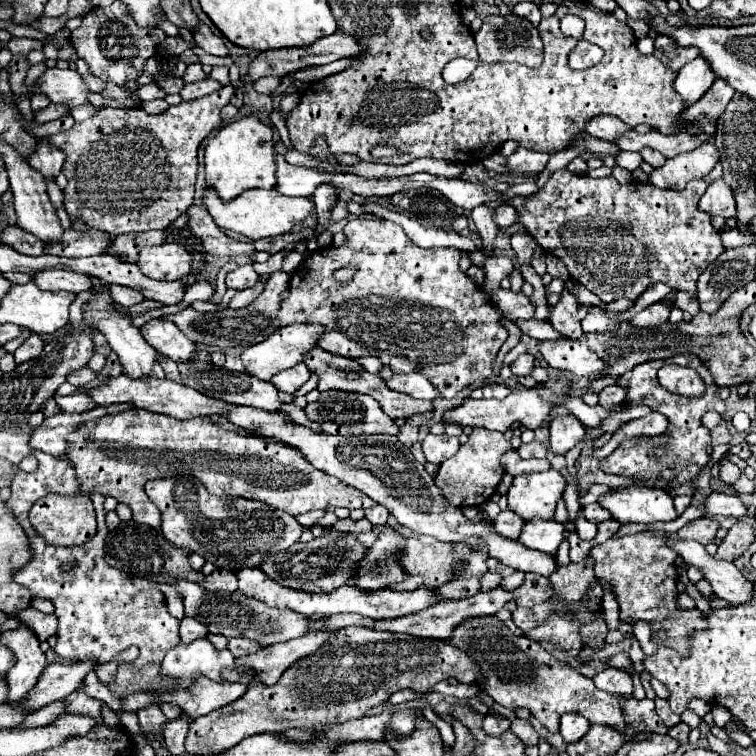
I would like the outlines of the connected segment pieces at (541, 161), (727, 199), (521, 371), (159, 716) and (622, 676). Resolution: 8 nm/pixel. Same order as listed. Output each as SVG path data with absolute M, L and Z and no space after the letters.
M517 148L517 152L507 156L507 172L541 172L547 160L549 154Z
M723 178L713 180L707 186L703 198L699 200L699 208L709 212L711 216L715 216L715 214L719 214L723 218L735 216L737 204L735 204L735 198L733 198L733 190L729 190L729 186L725 184Z
M521 354L513 364L511 364L511 372L513 372L513 376L515 378L519 378L519 376L527 376L527 374L531 374L533 372L533 356L531 354Z
M149 706L149 708L141 710L141 712L137 712L137 716L139 716L141 730L149 732L149 734L161 734L165 724L169 722L159 706Z
M605 668L603 672L599 672L593 678L595 686L599 690L605 690L609 694L623 694L623 696L631 696L633 692L633 682L631 682L631 674L625 670L617 670L617 668Z

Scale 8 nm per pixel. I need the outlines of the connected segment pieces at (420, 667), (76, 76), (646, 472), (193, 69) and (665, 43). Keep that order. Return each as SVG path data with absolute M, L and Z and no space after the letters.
M349 626L337 630L337 634L323 646L323 652L317 652L309 658L303 658L301 662L295 662L277 684L265 686L263 682L249 682L249 690L243 698L237 702L215 710L213 714L201 716L191 722L185 750L189 754L203 754L209 750L221 752L229 750L235 744L239 744L247 736L265 734L265 732L285 732L287 728L315 728L321 724L333 724L333 722L345 722L351 718L361 718L365 710L379 706L387 702L387 698L403 688L409 688L417 694L429 692L437 682L443 682L447 678L455 678L461 684L479 684L485 682L485 676L481 674L481 668L477 662L473 662L463 650L457 650L449 640L435 640L435 638L415 638L411 634L393 634L393 632L377 632L363 626Z
M47 68L45 74L39 78L39 90L47 94L51 102L61 102L67 108L89 104L91 94L83 76L71 68Z
M678 354L664 362L693 368L703 378L703 382L707 386L707 396L687 398L687 396L671 394L669 390L665 390L657 382L657 370L659 370L659 366L663 366L661 360L643 362L643 366L635 366L633 370L625 372L617 384L627 388L627 400L631 400L633 404L647 404L653 410L665 414L669 418L669 428L661 436L633 438L629 442L623 442L611 456L601 460L601 470L609 472L609 474L635 476L639 480L645 480L647 486L657 486L657 488L667 490L667 488L679 486L679 484L695 478L695 474L707 464L707 460L711 456L711 438L709 438L709 430L703 428L703 424L701 424L701 416L707 410L715 410L715 412L723 414L725 402L715 396L717 386L713 382L713 378L709 376L709 370L703 366L703 362L696 355Z
M197 62L197 64L189 64L189 66L187 66L187 72L185 72L185 76L183 76L183 82L197 82L197 80L203 80L203 78L207 78L207 76L203 74L201 64Z
M657 36L655 40L655 52L653 52L661 62L665 62L665 66L669 66L671 70L681 70L687 62L691 62L693 58L699 56L697 48L681 48L677 46L669 36Z

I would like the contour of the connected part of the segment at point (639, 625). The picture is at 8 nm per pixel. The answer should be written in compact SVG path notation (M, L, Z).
M637 621L632 628L644 654L646 656L651 656L651 654L654 654L657 650L657 646L651 640L651 624L645 621Z

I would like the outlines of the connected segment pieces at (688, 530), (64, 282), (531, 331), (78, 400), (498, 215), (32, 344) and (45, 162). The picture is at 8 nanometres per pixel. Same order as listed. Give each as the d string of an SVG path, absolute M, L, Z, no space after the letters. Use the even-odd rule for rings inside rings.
M699 518L689 522L687 526L683 526L679 532L671 534L673 538L695 538L701 544L709 544L715 538L717 532L717 522L713 522L711 518Z
M45 270L45 272L35 272L31 276L41 290L51 290L51 292L79 294L81 290L93 288L93 282L87 274L69 272L69 270Z
M531 318L531 320L519 320L519 322L515 322L515 324L521 328L523 334L527 334L527 336L539 340L539 342L541 342L541 340L561 340L561 338L565 338L565 336L561 336L559 332L555 332L549 322L543 322L543 320Z
M77 392L73 396L57 396L55 394L53 397L63 412L85 412L85 410L93 408L93 400L85 392Z
M501 204L499 208L495 208L495 222L499 228L513 224L517 218L519 218L519 212L511 204Z
M33 332L33 334L13 352L13 356L15 356L15 362L17 362L17 364L23 364L23 362L27 362L27 360L31 360L31 358L37 358L41 352L43 352L43 340L41 340L39 334Z
M41 138L41 140L37 140L37 150L29 158L29 164L31 164L31 168L35 168L45 178L55 180L63 168L63 160L65 160L65 154L61 150L49 146L47 138Z

